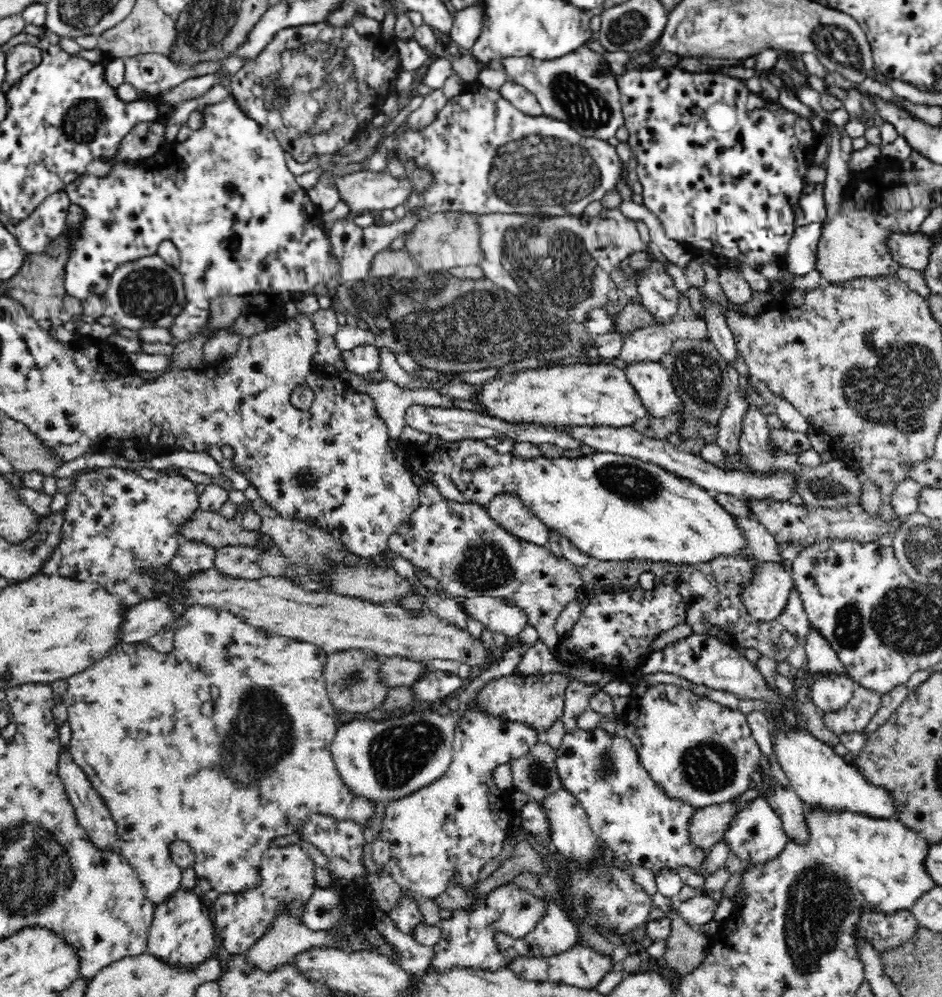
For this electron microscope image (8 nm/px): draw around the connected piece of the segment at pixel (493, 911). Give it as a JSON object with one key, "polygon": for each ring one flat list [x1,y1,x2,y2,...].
{"polygon":[[506,884,489,892,477,904,453,912,449,920,442,920,442,940,435,944,435,959,431,965,436,968,471,966,472,968,496,969,508,966,494,941,494,932,502,931,518,940,534,928,541,906,528,890,519,889,514,884]]}

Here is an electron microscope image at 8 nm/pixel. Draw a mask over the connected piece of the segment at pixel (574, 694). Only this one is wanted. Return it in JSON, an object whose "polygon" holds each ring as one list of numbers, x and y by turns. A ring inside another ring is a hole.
{"polygon":[[573,679,564,694,563,728,567,735,578,729,577,717,589,708,589,700,602,687]]}

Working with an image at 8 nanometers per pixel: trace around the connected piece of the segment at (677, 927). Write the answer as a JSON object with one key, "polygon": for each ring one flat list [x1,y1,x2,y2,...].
{"polygon":[[674,907,665,916,670,921,670,934,664,944,664,960,678,974,688,974,706,954,708,937,686,924]]}

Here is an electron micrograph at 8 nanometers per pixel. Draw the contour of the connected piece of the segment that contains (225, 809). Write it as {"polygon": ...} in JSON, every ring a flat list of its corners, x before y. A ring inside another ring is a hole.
{"polygon":[[195,603,190,607,186,607,184,614,182,614,182,616,179,618,179,624,179,628,175,633,172,642,174,648,171,652,162,653,156,650,156,648,154,648,152,645,150,646,150,643,143,644,143,641,140,643,126,644,117,642,116,644,112,644,112,646,109,648,109,653,106,654,106,656,94,661,88,669,84,669,82,672,78,672,75,675,67,678,68,688,59,699,64,705,66,705,67,720,70,722,71,727,71,736,69,738,68,749,73,756,74,762,88,775,88,778,93,782,94,788,99,790,99,793,103,796,103,799,110,807,112,816,117,824,118,838,116,846,122,855,127,857,127,859,130,861,132,867,136,870,136,873,138,873,140,880,146,884,147,895,150,896,156,904,160,904,161,902,168,900,172,895,176,894,181,889,181,880,183,876,182,868,179,866,179,864,176,864,176,861,172,858,171,851,172,843,175,843,177,840,187,842,192,847,194,854,197,856,195,868,199,878,208,879,212,888,217,890,219,893,238,892,238,890,248,888,250,884,253,884,253,882,256,881,257,870,260,867,260,860,263,852,267,848,270,848,270,842,272,842,275,838,280,838,280,836,288,836,288,834,294,834,294,832,300,833,301,828,304,826,304,822,306,818,308,818,308,814,310,812,320,812,328,816,335,816,338,820,356,820,363,825,364,822,366,822,366,818,370,816,370,812,372,812,374,807,369,806,369,804,366,802,361,802,360,799,353,798,352,794,349,794,348,790,345,790,344,783,340,782,340,775,336,770,336,765,334,765,331,752,329,751,329,746,332,744,332,741,334,741,335,735,337,734,338,727,336,724,336,716,339,714,339,712,332,706,332,703,330,703,327,695,327,690,325,687,325,672,329,662,329,655,322,648,317,647,315,644,308,641,296,640,288,636,272,635,272,633,268,633,268,630,256,627,255,625,248,623,248,621,244,621,244,617,240,617,238,612,232,612,232,610,228,609,218,609,218,607,214,607,214,605,208,607,206,605,200,605,200,603],[206,704,208,704,210,714,206,714,206,712,202,710],[216,762,220,762,220,766,224,768,224,772,228,772,230,776,242,778,242,780,250,780,256,768,258,768,258,772,262,772,262,770,264,770,266,774,254,776,254,780,252,780,252,782,242,782,242,780,230,778,230,776,222,774,220,770,216,770,216,768,214,768,214,764,216,764]]}

